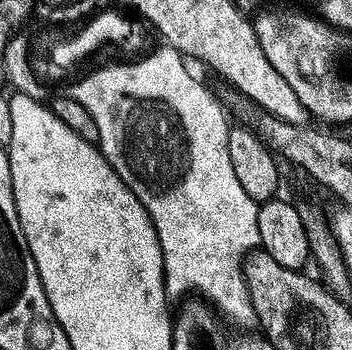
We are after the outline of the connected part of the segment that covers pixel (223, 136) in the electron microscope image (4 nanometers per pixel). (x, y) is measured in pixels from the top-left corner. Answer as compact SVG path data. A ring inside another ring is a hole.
M162 46L159 52L153 52L151 51L149 55L137 62L119 62L120 64L114 64L111 68L102 68L99 72L84 77L75 86L72 99L84 106L88 113L92 114L92 118L96 120L97 129L100 130L99 145L102 153L105 154L109 164L114 167L119 178L133 190L138 201L145 206L146 212L156 226L156 232L160 238L162 253L164 254L167 297L182 296L181 298L186 298L191 294L197 294L209 301L225 319L227 316L232 323L251 323L253 325L257 321L258 315L250 301L250 287L246 281L246 261L250 259L255 250L262 248L260 222L258 221L260 205L252 198L248 198L244 186L240 186L240 181L236 179L236 169L232 167L232 154L228 154L231 121L226 121L226 112L222 109L221 102L186 69L185 63L187 61L181 52L169 46Z

